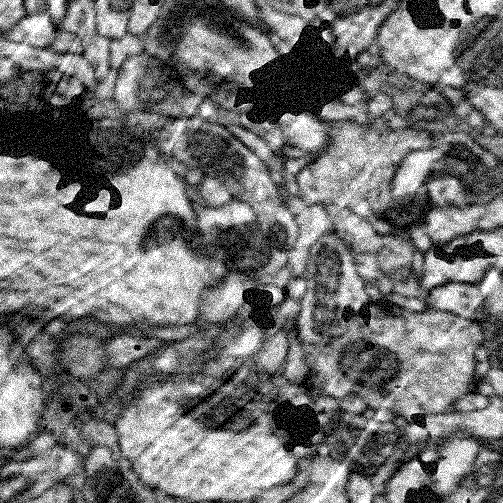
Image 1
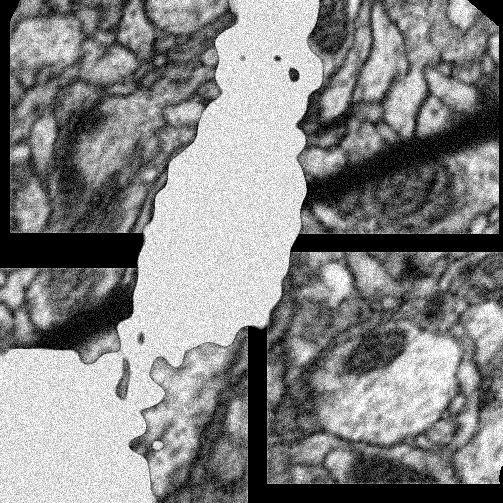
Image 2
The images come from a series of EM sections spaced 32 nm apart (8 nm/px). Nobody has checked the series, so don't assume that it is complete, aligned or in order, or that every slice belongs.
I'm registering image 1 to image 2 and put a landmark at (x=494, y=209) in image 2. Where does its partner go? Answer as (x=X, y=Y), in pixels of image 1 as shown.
(x=402, y=417)

